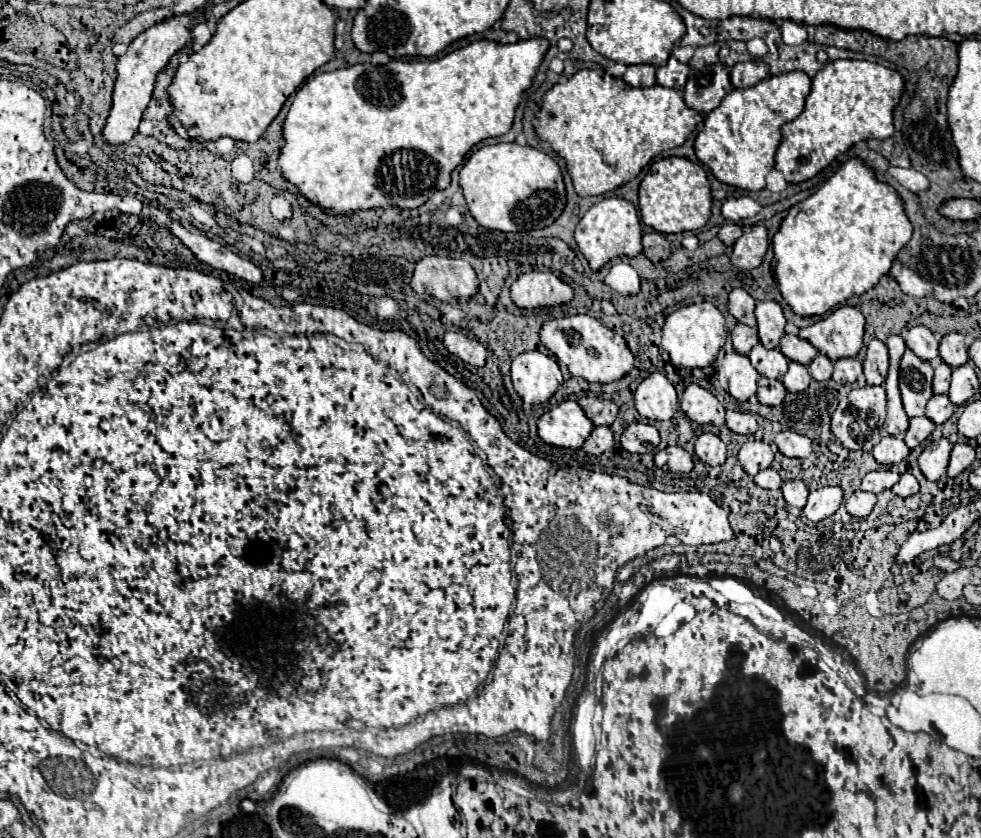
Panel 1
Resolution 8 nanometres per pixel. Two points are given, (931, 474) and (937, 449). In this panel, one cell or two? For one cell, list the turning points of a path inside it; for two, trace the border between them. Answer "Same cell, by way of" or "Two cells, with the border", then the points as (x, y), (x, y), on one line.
Same cell, by way of (931, 462)

